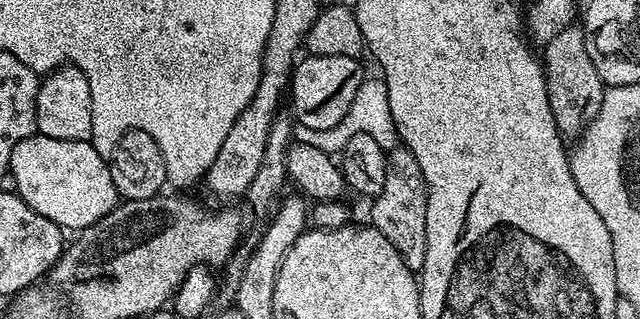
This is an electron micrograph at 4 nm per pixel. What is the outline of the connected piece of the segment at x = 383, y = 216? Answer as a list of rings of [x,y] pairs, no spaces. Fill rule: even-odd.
[[[400,145],[388,155],[386,169],[386,185],[382,185],[382,193],[374,197],[376,203],[372,207],[371,226],[377,227],[394,249],[406,261],[406,265],[419,273],[424,270],[426,261],[426,205],[428,204],[428,186],[424,180],[422,169],[408,148]]]

